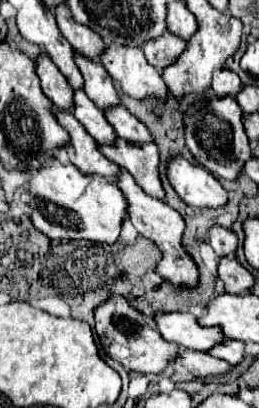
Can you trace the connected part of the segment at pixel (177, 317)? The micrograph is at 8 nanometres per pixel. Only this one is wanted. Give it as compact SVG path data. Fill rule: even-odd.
M158 313L154 319L162 337L182 349L210 351L224 339L222 327L200 327L192 313Z

